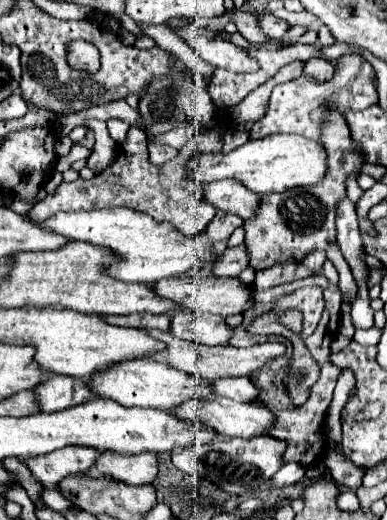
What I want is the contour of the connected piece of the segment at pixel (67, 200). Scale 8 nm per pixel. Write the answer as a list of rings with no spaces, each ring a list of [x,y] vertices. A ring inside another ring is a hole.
[[[132,126],[124,142],[120,144],[122,160],[110,164],[92,180],[80,178],[76,182],[62,182],[54,194],[48,194],[42,202],[38,202],[30,210],[28,218],[42,220],[56,214],[58,210],[72,212],[72,210],[98,210],[98,208],[132,208],[150,214],[156,222],[172,224],[184,236],[200,234],[210,224],[216,210],[210,204],[202,202],[202,198],[198,198],[200,184],[185,180],[186,162],[196,150],[210,150],[210,148],[200,148],[198,144],[186,145],[172,162],[165,164],[163,168],[156,167],[148,160],[147,138],[144,132],[138,126]]]

